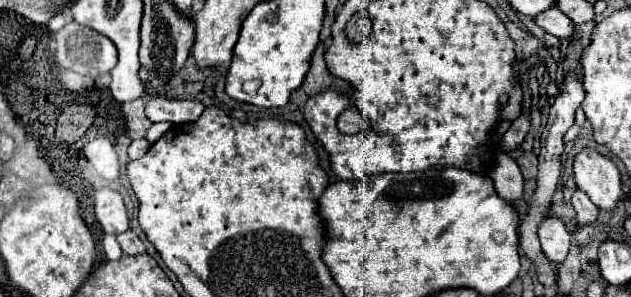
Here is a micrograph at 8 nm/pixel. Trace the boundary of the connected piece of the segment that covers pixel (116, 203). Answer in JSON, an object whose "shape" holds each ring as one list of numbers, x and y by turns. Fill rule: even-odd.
{"shape":[[101,188,95,192,95,218,107,234,119,234,129,230,129,218,123,198,113,188]]}

